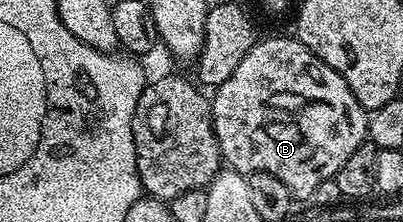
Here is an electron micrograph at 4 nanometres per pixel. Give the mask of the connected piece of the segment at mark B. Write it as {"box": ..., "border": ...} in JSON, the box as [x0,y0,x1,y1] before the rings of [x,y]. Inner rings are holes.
{"box":[211,36,369,199],"border":[[[293,36],[254,41],[235,72],[212,91],[211,109],[224,165],[246,176],[260,170],[271,172],[298,199],[308,199],[319,184],[328,178],[336,179],[339,168],[347,164],[347,156],[366,141],[369,133],[369,114],[355,100],[351,88],[347,88],[347,80]]]}

